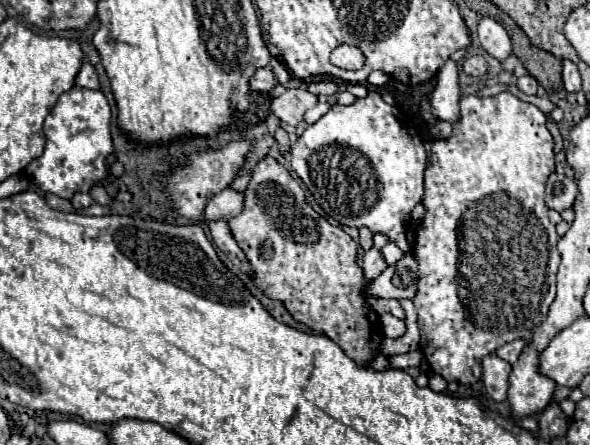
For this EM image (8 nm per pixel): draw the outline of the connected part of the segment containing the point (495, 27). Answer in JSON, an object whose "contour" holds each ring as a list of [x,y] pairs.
{"contour":[[[483,17],[479,21],[479,41],[481,47],[495,59],[505,61],[511,55],[511,39],[501,23],[491,17]]]}

